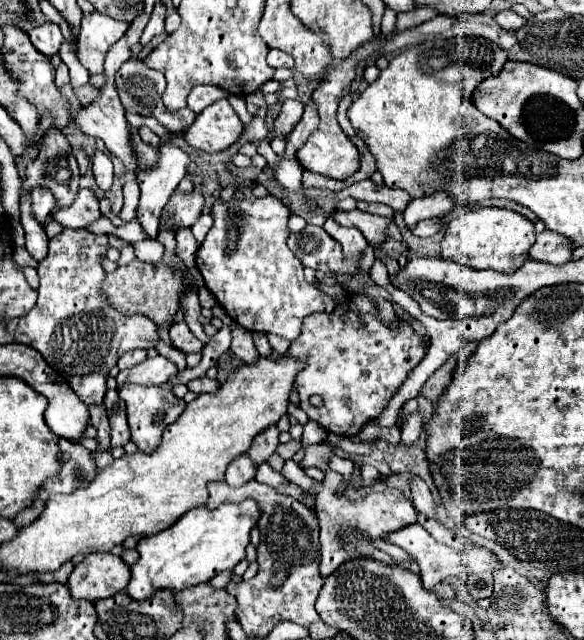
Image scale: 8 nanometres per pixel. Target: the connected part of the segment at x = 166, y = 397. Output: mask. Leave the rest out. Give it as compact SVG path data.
M179 375L171 379L171 383L167 383L165 387L143 387L143 385L123 385L117 389L119 397L125 401L127 405L127 421L129 421L129 429L131 429L131 441L137 445L139 451L143 453L151 453L159 441L161 441L161 433L167 425L171 425L173 421L177 421L177 417L185 411L185 401L177 399L173 395L173 385L181 383Z

